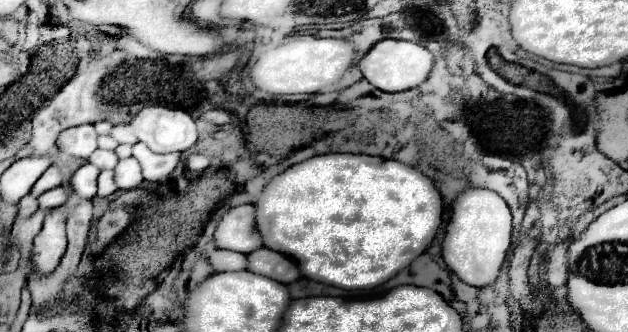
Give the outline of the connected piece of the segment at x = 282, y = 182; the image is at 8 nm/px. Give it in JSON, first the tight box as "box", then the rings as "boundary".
{"box":[253,152,443,290],"boundary":[[[337,152],[307,158],[273,176],[253,206],[257,230],[269,250],[291,258],[303,278],[343,290],[377,288],[407,268],[431,244],[443,216],[441,194],[417,168],[397,160]]]}

